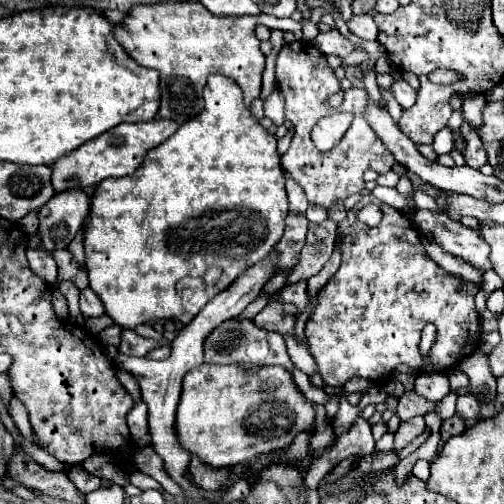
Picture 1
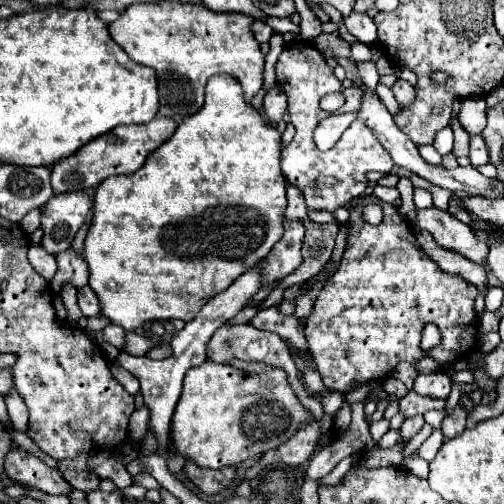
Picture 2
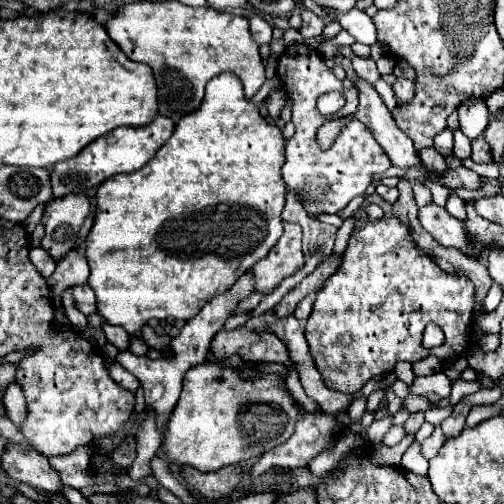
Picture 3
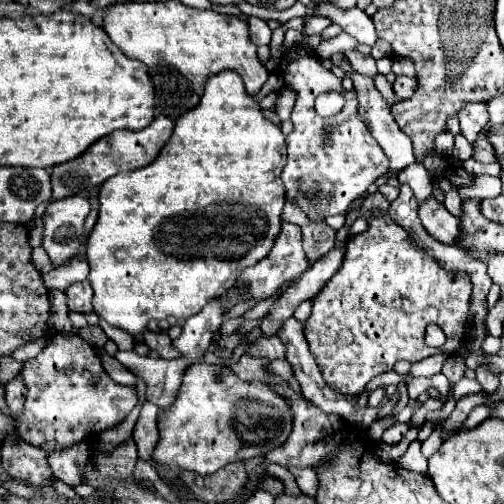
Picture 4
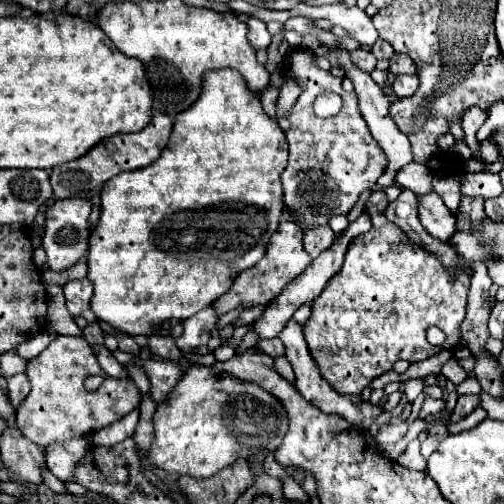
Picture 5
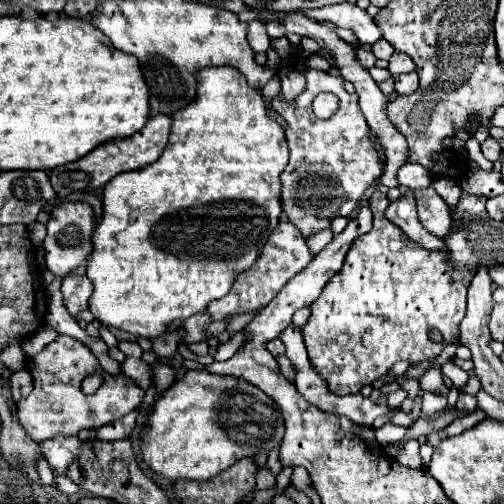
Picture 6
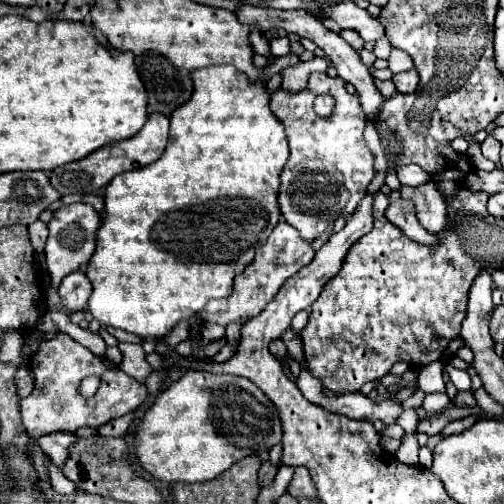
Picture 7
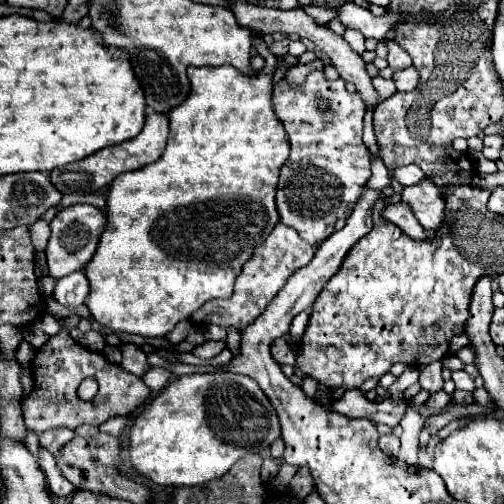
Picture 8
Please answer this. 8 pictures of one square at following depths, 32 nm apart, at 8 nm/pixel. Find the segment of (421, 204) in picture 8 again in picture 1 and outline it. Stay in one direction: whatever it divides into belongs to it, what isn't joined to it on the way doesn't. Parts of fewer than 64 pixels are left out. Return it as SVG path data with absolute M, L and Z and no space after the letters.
M416 210L414 222L422 232L430 232L444 252L462 258L482 272L492 270L492 262L488 260L490 248L482 240L480 232L464 228L460 222L452 222L444 212L434 214L430 210Z

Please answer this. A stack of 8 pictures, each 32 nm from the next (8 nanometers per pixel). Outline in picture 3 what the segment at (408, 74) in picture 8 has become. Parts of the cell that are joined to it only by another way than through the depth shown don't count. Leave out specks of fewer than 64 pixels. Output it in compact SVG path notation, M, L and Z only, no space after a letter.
M398 78L392 88L394 88L398 104L406 104L414 96L414 84L410 80L406 80L406 78Z

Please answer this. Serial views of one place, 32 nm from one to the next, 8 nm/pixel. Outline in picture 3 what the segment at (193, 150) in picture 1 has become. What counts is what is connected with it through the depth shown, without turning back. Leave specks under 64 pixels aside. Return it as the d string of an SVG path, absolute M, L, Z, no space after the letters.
M224 72L208 80L206 84L206 96L200 108L188 116L184 116L174 130L174 136L154 154L154 158L140 168L138 172L130 174L116 174L108 178L104 184L100 184L98 194L96 194L96 216L94 216L94 226L86 238L86 260L90 264L90 278L88 284L96 292L96 302L98 302L98 314L106 318L108 324L122 326L128 334L136 334L142 330L142 326L156 318L156 320L166 320L166 318L176 318L176 320L190 320L200 312L200 308L216 294L226 292L248 268L254 266L254 262L262 260L270 248L280 240L282 236L282 210L286 202L286 184L280 176L280 168L284 164L284 136L278 130L278 126L272 126L260 110L244 98L242 92L242 82L236 80L234 74Z

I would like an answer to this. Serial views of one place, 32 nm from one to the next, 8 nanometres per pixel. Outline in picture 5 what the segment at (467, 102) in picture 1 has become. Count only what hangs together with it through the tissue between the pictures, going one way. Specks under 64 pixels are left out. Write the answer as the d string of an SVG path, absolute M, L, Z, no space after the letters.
M480 106L466 108L466 112L460 118L460 124L462 124L462 130L464 130L465 134L465 141L472 151L472 158L477 160L480 160L480 153L476 133L478 132L478 128L486 122L486 118L488 118L488 114Z

